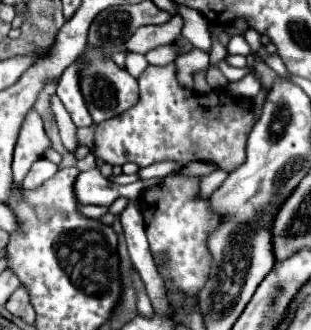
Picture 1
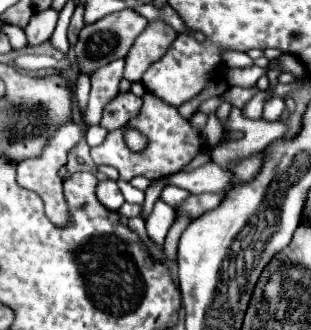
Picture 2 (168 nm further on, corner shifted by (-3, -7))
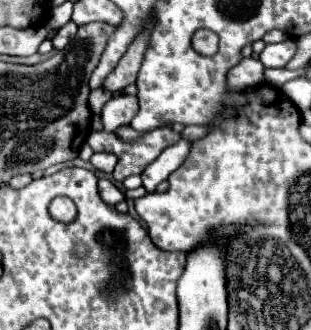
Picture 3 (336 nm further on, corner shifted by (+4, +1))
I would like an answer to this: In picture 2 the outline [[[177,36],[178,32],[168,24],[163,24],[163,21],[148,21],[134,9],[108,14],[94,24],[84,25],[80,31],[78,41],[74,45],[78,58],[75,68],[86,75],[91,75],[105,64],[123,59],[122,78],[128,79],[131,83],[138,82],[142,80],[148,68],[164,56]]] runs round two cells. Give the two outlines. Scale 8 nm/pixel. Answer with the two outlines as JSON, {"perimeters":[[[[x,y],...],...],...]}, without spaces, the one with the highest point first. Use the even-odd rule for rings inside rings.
{"perimeters":[[[[134,9],[122,10],[104,16],[94,24],[84,25],[79,33],[78,41],[74,45],[75,54],[78,61],[76,70],[91,75],[96,69],[103,67],[117,59],[125,59],[132,44],[134,44],[139,34],[146,29],[149,21],[144,16],[137,14]]],[[[149,21],[124,59],[122,78],[131,83],[141,81],[148,68],[164,56],[177,36],[178,32],[163,21]]]]}

